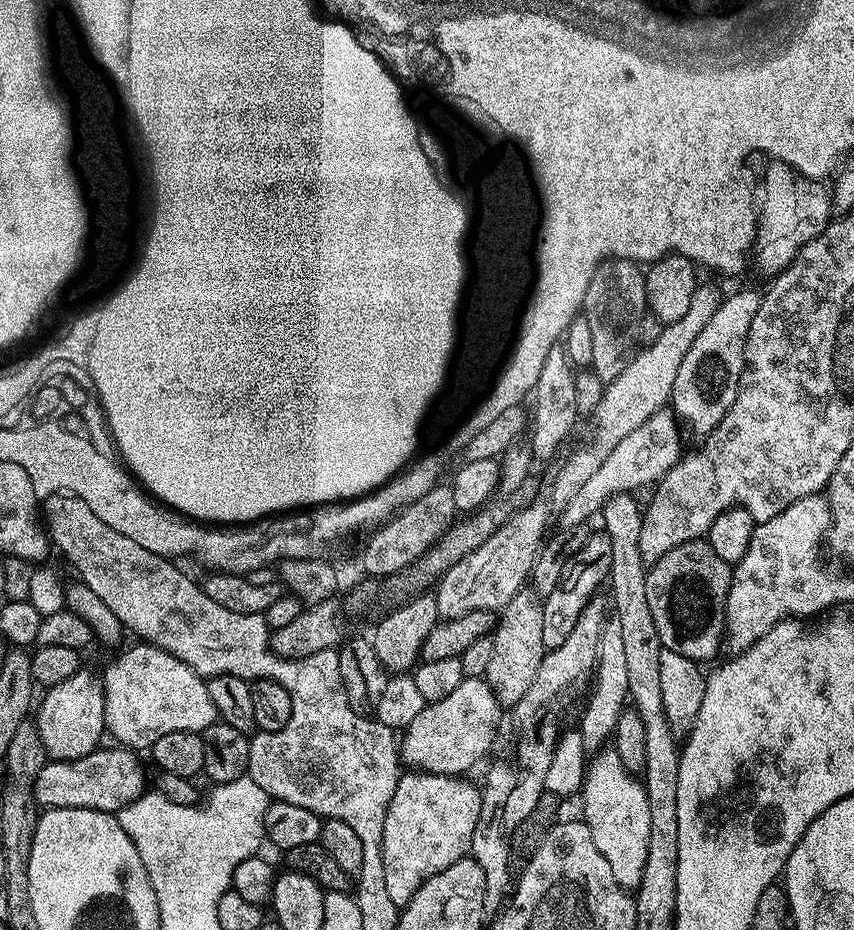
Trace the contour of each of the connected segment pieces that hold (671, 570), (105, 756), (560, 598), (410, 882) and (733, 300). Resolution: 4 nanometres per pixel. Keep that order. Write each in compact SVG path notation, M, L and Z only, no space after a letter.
M704 538L676 544L650 565L644 577L646 606L650 608L650 618L654 618L654 627L658 629L661 648L669 648L674 650L674 654L682 654L687 660L697 662L715 658L716 651L721 651L724 639L724 603L730 590L732 569L733 565L718 558Z
M101 746L82 758L52 760L44 765L32 783L32 798L41 809L85 808L119 813L125 805L144 795L144 768L135 751L123 746Z
M602 530L593 531L586 538L582 550L566 562L562 578L542 603L542 646L545 650L556 648L566 641L577 624L578 616L589 599L601 591L600 583L609 579L612 570L612 547L610 538Z
M408 770L401 775L386 810L386 826L382 826L382 866L386 866L386 887L397 906L403 906L418 894L427 880L434 878L446 866L469 855L474 826L477 825L481 789L459 776L439 776L419 770Z
M744 288L741 292L734 293L733 296L725 295L721 299L718 310L710 314L710 322L702 326L702 334L698 334L698 338L690 342L690 350L686 350L678 366L678 374L674 378L670 397L671 411L685 429L693 428L694 431L700 432L699 434L711 432L736 400L736 388L740 385L740 370L744 365L744 338L748 334L750 322L760 305L760 297L761 293L755 292L752 288Z

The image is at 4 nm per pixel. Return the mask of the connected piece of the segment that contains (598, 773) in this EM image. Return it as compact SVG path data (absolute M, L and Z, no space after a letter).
M604 746L587 761L582 781L584 813L582 819L594 838L594 846L606 858L618 886L635 890L642 882L646 850L650 850L650 802L643 783L622 766L622 758L610 746Z

